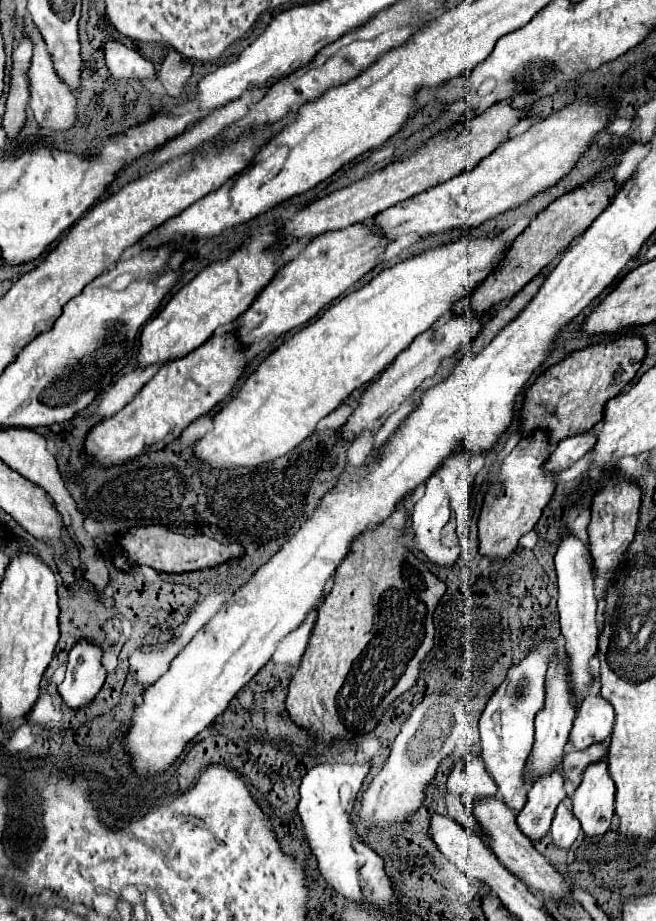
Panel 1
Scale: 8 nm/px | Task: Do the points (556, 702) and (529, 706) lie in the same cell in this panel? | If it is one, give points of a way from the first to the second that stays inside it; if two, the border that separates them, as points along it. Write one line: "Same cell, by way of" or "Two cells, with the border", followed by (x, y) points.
Two cells, with the border (530, 786), (524, 782), (523, 777), (526, 771), (527, 759), (534, 745), (534, 722), (536, 716), (545, 708), (550, 664), (558, 660), (561, 653)

